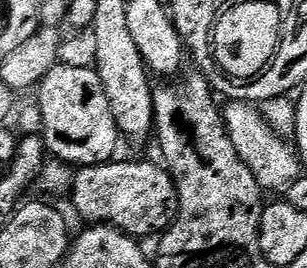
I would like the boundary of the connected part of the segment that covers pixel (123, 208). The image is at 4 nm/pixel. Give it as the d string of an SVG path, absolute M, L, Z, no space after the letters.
M95 163L92 167L79 167L74 172L69 184L69 196L75 202L75 211L81 218L87 219L91 225L114 225L121 231L126 231L132 237L162 233L171 226L175 214L179 211L179 194L175 188L175 179L168 173L166 167L155 163Z

